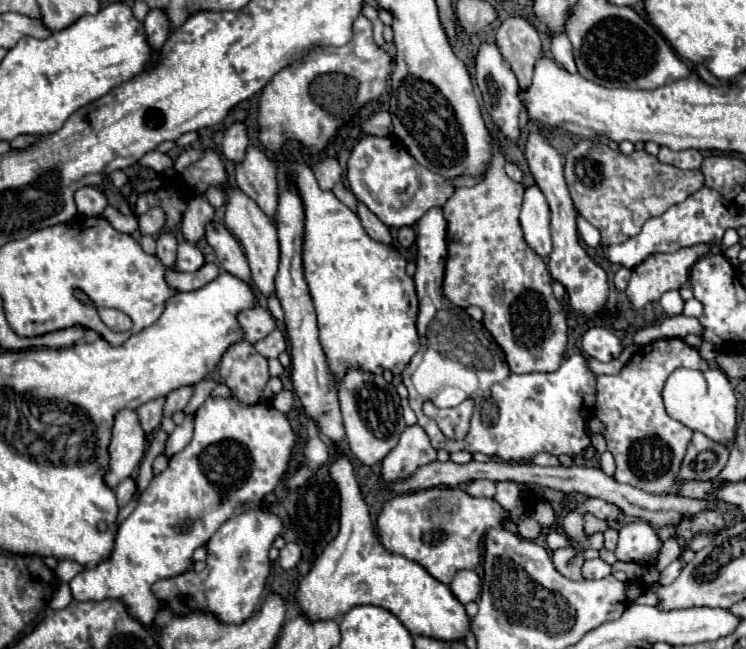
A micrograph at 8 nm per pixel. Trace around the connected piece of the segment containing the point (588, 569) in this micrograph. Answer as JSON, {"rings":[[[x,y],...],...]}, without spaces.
{"rings":[[[590,559],[582,567],[582,575],[586,579],[602,579],[612,573],[612,567],[604,559]]]}

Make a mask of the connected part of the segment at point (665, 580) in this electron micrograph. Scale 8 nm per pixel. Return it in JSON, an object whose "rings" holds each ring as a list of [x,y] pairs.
{"rings":[[[680,561],[670,563],[670,565],[662,571],[662,585],[670,585],[670,583],[680,575],[680,569],[682,569],[682,563],[680,563]]]}

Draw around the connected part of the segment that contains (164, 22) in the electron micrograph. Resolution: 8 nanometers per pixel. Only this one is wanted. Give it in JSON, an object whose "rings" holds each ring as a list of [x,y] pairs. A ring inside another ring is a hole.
{"rings":[[[152,9],[144,19],[144,27],[152,49],[160,49],[170,35],[170,19],[166,13],[162,13],[162,9]]]}

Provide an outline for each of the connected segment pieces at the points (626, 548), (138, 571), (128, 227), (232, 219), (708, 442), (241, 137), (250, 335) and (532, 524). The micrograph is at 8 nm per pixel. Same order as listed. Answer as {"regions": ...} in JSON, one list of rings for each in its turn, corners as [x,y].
{"regions":[[[[636,521],[620,529],[620,541],[616,547],[616,557],[620,561],[636,561],[640,565],[652,565],[656,561],[662,541],[658,539],[652,525],[646,521]]],[[[208,397],[204,405],[194,413],[194,437],[188,447],[170,457],[166,471],[156,475],[138,499],[132,515],[120,525],[116,535],[114,551],[108,559],[92,569],[84,569],[70,581],[70,589],[76,601],[102,601],[102,599],[122,599],[130,613],[142,623],[150,625],[160,609],[160,603],[150,593],[152,583],[158,579],[168,579],[184,573],[192,565],[192,553],[206,545],[214,531],[228,521],[240,505],[258,503],[266,493],[288,473],[292,461],[296,433],[290,419],[272,407],[270,401],[260,401],[256,405],[242,405],[232,397]]],[[[108,205],[102,213],[102,217],[118,231],[118,233],[126,233],[126,235],[134,235],[134,231],[138,229],[138,219],[134,215],[124,217],[118,209],[114,209],[112,205]]],[[[228,189],[228,205],[226,205],[226,219],[224,219],[226,227],[238,237],[238,241],[244,247],[244,253],[250,261],[250,269],[252,269],[252,281],[254,287],[268,299],[268,297],[276,297],[276,285],[274,285],[274,277],[278,273],[278,261],[280,261],[280,245],[278,245],[278,233],[276,227],[272,225],[272,221],[258,209],[258,205],[248,199],[242,191],[232,191]]],[[[694,431],[688,445],[680,477],[682,479],[714,479],[728,461],[728,447],[720,441],[706,437],[704,433]]],[[[234,123],[224,133],[222,151],[224,151],[224,157],[228,161],[232,161],[234,165],[238,165],[238,161],[242,161],[242,157],[246,157],[248,145],[250,143],[248,143],[248,133],[246,133],[246,125],[244,123]]],[[[256,307],[254,309],[244,309],[242,313],[238,313],[238,323],[242,325],[242,333],[244,333],[244,339],[248,343],[258,343],[268,333],[272,333],[276,329],[274,317],[264,307],[262,307],[262,317],[260,317]]],[[[524,519],[520,525],[518,525],[518,535],[526,537],[526,539],[536,539],[540,535],[542,527],[536,519]]]]}

